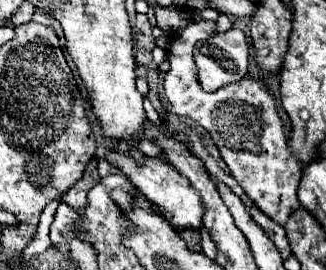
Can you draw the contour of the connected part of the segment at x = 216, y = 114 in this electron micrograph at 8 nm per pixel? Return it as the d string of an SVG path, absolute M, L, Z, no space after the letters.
M189 17L189 25L179 31L171 31L171 41L167 45L167 61L171 69L163 75L163 95L169 103L167 109L177 117L191 117L201 127L205 127L221 151L231 175L237 179L249 199L275 223L285 225L291 211L299 207L297 187L303 165L297 163L297 157L293 157L293 151L289 149L289 137L283 131L275 95L263 81L243 77L237 83L217 89L215 93L207 93L201 87L193 59L193 47L203 39L215 37L215 27L217 21L195 21Z

